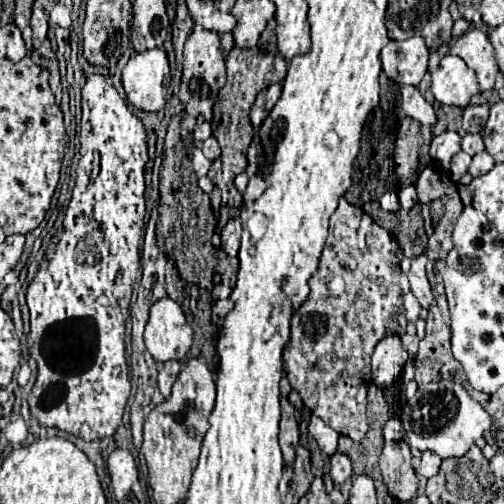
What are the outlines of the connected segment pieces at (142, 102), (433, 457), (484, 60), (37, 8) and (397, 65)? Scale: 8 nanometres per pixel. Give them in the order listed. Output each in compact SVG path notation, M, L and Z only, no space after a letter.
M150 49L130 57L122 71L122 85L128 103L138 111L162 111L166 105L166 87L170 83L170 65L164 49Z
M424 451L424 453L422 453L422 463L420 463L418 473L424 475L424 477L432 477L432 475L438 473L440 463L442 463L442 459L440 459L436 453L432 453L432 451Z
M468 29L450 47L450 53L462 57L466 61L466 65L476 71L482 93L494 89L494 77L498 73L498 65L494 59L494 47L484 31Z
M36 1L34 3L34 9L32 9L32 37L34 37L34 49L38 49L42 45L42 41L46 39L46 33L48 33L48 17L42 9L42 3Z
M422 37L390 41L382 49L384 73L398 85L418 85L428 69L428 47Z

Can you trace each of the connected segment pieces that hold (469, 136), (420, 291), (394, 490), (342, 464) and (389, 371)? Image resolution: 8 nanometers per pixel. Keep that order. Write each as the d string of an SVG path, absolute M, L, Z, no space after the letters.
M466 133L464 139L462 139L462 149L468 153L468 155L476 155L484 149L484 143L482 143L482 135L480 133Z
M426 255L414 257L412 259L412 267L408 271L408 279L410 279L410 287L412 287L414 297L420 301L420 305L424 309L428 309L430 303L434 301L434 297L432 297L432 289L430 289L430 283L428 283L428 277L426 277L426 271L424 271L424 265L426 265Z
M406 441L384 443L380 455L380 469L384 483L392 497L400 501L412 501L418 491L418 477L410 465L410 447Z
M334 453L332 455L330 479L338 485L338 483L344 483L350 477L352 477L352 463L350 463L350 459L346 455L342 455L342 453Z
M396 335L384 337L376 345L376 351L372 353L372 383L378 389L390 387L400 377L406 359L408 359L408 353L402 347L400 337Z

